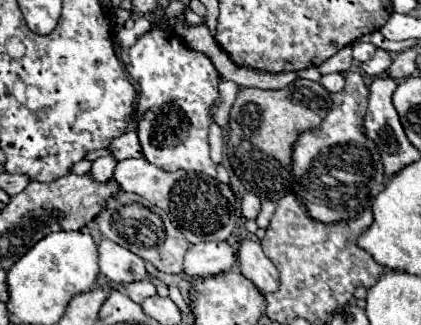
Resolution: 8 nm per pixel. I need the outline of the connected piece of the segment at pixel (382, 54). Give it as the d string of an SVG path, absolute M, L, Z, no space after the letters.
M376 50L376 56L372 58L372 60L368 60L368 62L364 62L362 64L362 70L366 72L366 74L370 74L370 76L378 76L378 74L384 74L386 72L386 68L390 66L390 54L386 52L386 50Z

